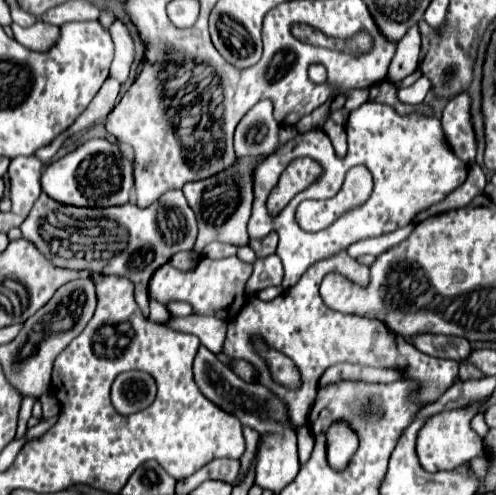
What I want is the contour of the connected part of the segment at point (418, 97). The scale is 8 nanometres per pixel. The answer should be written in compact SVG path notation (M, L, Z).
M421 76L413 86L409 86L409 88L401 88L401 90L397 92L397 96L399 96L399 100L405 102L405 104L421 104L421 102L425 100L429 88L431 88L429 80Z

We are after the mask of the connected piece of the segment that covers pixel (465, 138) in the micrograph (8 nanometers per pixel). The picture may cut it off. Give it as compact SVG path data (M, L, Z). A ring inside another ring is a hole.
M467 92L449 100L443 110L443 132L449 140L449 146L465 164L475 164L477 138L471 122L471 96Z

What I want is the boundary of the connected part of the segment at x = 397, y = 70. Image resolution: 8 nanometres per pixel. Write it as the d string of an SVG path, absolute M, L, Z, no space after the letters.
M413 26L409 28L409 32L397 42L397 52L391 60L391 66L389 66L389 74L387 74L387 80L397 84L401 82L405 76L413 74L417 70L417 58L419 58L419 44L421 44L421 38L419 38L419 28Z

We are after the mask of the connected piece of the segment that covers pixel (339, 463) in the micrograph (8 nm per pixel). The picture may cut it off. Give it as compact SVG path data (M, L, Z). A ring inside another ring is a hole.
M345 420L333 422L327 432L327 460L335 472L343 472L359 448L357 432Z

